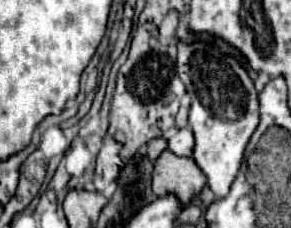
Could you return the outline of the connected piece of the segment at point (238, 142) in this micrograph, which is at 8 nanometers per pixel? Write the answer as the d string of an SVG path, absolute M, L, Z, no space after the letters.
M204 42L178 44L176 68L192 98L190 128L196 138L194 160L206 174L214 196L224 198L240 170L246 144L258 126L258 94L238 60L222 56L214 46Z

